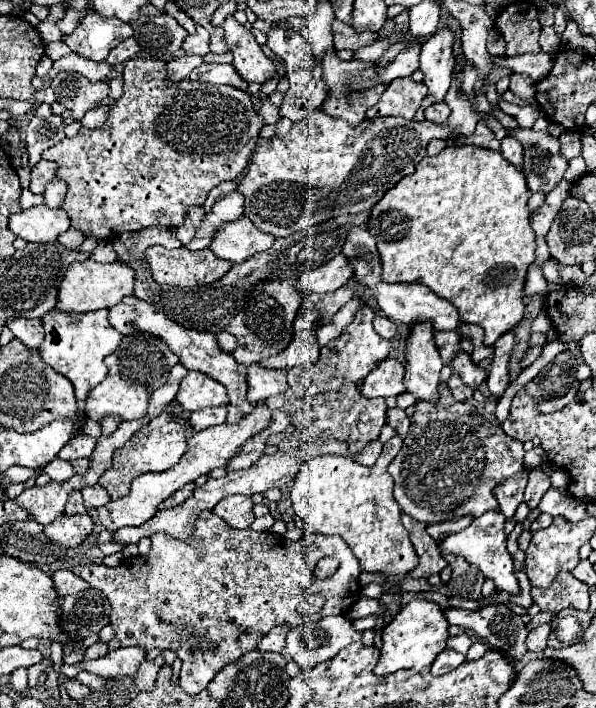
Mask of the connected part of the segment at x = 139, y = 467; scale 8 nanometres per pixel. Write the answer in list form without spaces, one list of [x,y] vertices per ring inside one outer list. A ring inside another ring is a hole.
[[[162,413],[156,419],[150,419],[150,423],[146,423],[144,427],[140,427],[126,441],[124,447],[120,447],[118,451],[114,451],[114,461],[100,475],[98,485],[106,489],[106,493],[110,495],[110,499],[126,497],[128,491],[130,491],[130,483],[132,483],[134,477],[138,477],[142,473],[148,473],[148,471],[150,473],[162,473],[162,471],[170,469],[172,465],[176,465],[180,461],[182,453],[186,453],[186,431],[168,413]]]

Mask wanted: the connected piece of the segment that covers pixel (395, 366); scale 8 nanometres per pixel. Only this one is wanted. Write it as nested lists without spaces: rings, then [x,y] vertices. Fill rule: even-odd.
[[[386,359],[382,365],[376,365],[376,369],[366,377],[362,385],[364,397],[398,397],[406,391],[404,383],[404,365],[398,359]]]

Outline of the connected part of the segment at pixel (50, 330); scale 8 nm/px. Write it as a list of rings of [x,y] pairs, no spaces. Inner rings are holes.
[[[52,309],[50,313],[42,315],[42,323],[46,329],[46,339],[40,345],[40,355],[50,367],[54,367],[58,373],[72,381],[76,391],[78,413],[84,415],[84,403],[90,389],[94,389],[108,375],[104,357],[116,351],[122,341],[122,333],[118,333],[108,323],[108,309],[98,309],[92,313],[64,313]]]

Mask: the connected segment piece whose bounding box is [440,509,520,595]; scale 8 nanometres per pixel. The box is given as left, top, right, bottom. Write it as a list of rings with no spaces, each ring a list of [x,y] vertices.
[[[492,509],[484,515],[480,515],[470,527],[466,527],[464,531],[460,533],[454,533],[454,535],[448,535],[442,543],[440,543],[440,553],[452,553],[452,555],[462,555],[466,557],[466,561],[474,563],[480,567],[480,571],[492,579],[496,583],[496,589],[500,591],[506,591],[510,595],[518,595],[520,593],[520,587],[518,587],[518,579],[514,575],[514,569],[512,569],[512,557],[506,549],[506,535],[504,535],[504,521],[506,517],[502,515],[500,509]]]

